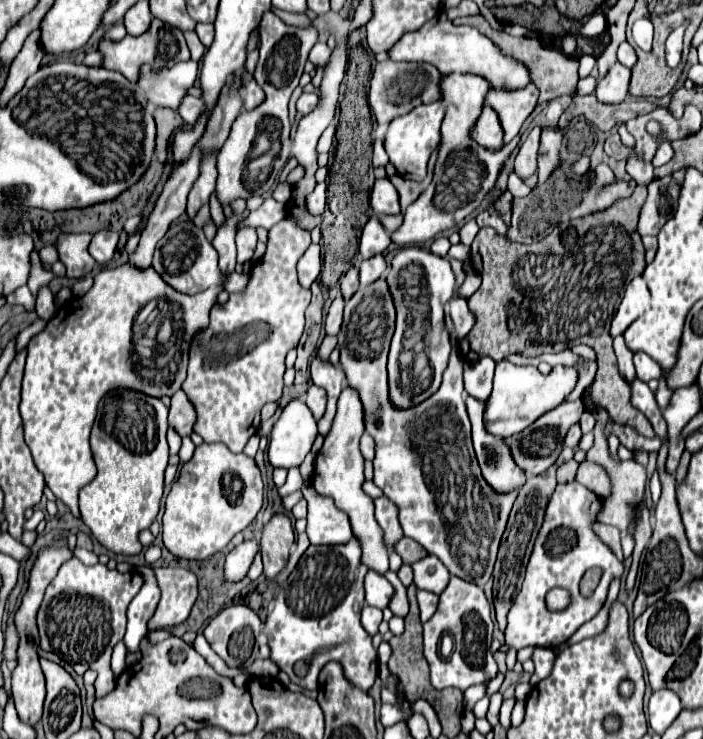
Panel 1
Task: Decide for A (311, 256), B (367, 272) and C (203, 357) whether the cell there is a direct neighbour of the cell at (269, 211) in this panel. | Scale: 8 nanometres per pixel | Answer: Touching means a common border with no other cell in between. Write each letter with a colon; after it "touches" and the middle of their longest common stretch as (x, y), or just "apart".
A: apart
B: apart
C: touches (277, 222)

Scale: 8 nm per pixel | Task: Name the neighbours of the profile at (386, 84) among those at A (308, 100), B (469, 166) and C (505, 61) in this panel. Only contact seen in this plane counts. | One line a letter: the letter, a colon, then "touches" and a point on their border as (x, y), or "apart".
A: apart
B: touches (440, 87)
C: touches (418, 61)

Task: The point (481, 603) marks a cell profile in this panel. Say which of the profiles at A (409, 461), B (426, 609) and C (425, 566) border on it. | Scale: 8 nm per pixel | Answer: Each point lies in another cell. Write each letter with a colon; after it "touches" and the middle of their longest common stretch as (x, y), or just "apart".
A: touches (467, 580)
B: touches (435, 611)
C: touches (447, 585)

